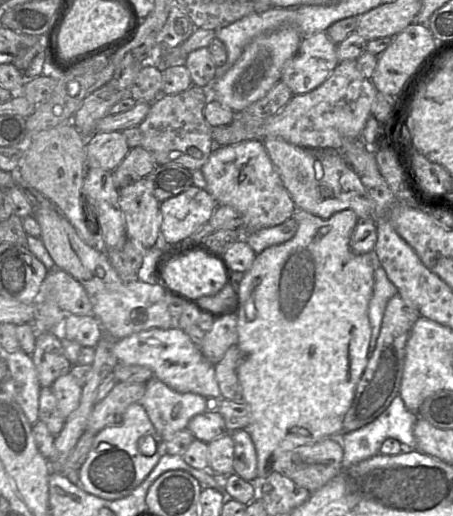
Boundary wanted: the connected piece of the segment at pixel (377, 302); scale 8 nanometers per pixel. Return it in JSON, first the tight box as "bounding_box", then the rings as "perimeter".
{"bounding_box":[368,266,397,357],"perimeter":[[[379,266],[374,272],[373,293],[368,307],[371,327],[371,338],[368,349],[369,357],[375,350],[386,306],[389,300],[396,294],[397,288],[387,277],[385,270]]]}

